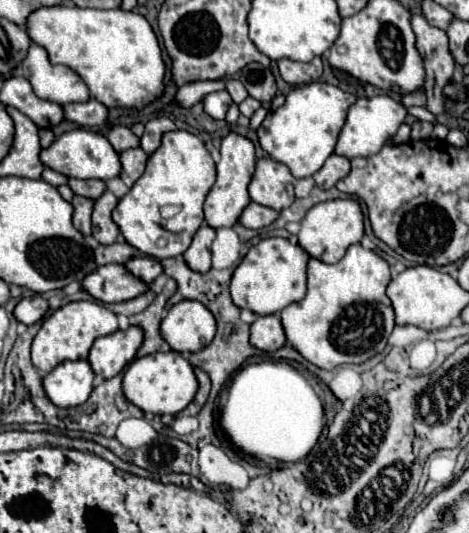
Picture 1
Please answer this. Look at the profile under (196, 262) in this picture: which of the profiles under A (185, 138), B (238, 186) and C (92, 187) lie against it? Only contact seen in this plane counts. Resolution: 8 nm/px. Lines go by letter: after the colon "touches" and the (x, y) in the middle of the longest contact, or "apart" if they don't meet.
A: touches (191, 239)
B: touches (209, 226)
C: apart

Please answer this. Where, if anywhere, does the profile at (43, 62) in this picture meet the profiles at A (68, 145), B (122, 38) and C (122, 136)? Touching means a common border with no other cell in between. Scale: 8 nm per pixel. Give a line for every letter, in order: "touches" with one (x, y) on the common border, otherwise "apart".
A: apart
B: touches (63, 64)
C: apart

